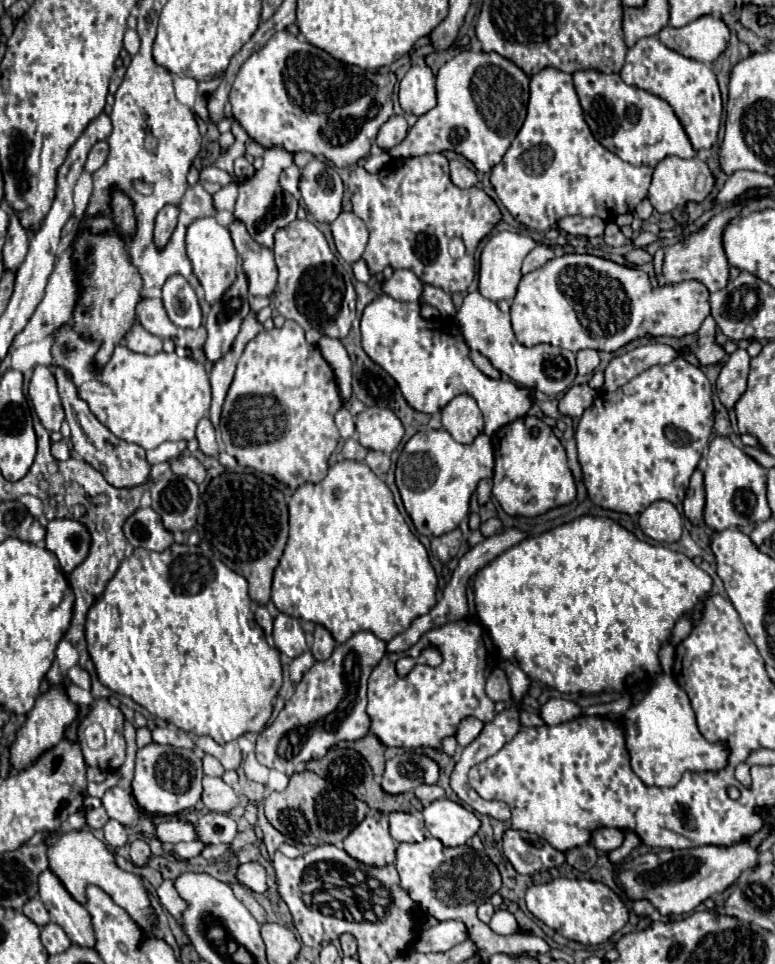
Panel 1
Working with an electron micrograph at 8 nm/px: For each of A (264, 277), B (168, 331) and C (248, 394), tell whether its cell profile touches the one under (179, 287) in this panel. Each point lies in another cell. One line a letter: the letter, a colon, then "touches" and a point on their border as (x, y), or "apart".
A: apart
B: touches (170, 319)
C: apart

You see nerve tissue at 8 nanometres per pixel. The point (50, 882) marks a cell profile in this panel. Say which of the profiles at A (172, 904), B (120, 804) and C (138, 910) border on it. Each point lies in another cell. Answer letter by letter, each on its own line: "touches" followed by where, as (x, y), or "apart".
A: apart
B: apart
C: touches (65, 886)

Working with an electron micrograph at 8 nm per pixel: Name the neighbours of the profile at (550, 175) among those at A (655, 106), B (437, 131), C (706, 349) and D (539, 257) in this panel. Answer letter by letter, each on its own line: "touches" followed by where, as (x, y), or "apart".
A: touches (593, 134)
B: touches (519, 128)
C: apart
D: apart

